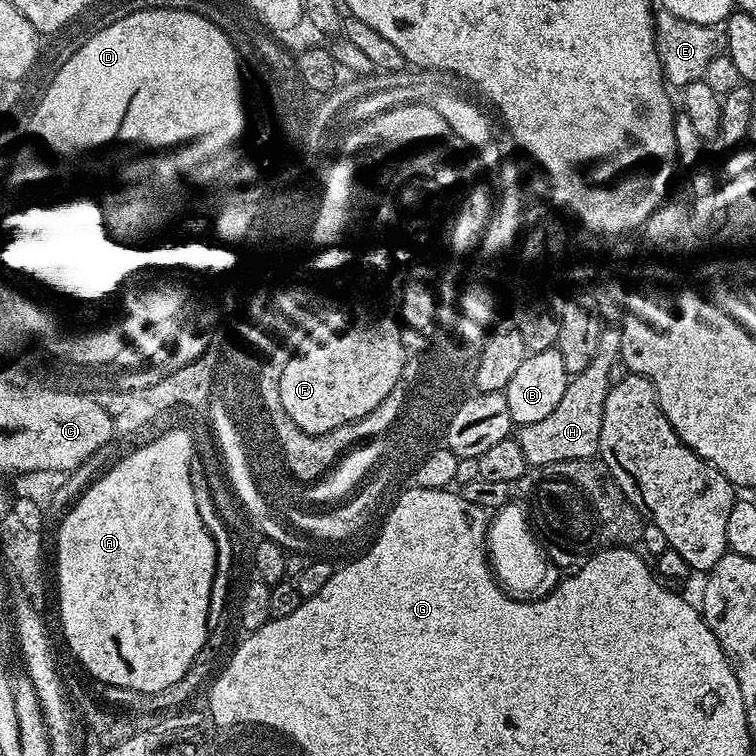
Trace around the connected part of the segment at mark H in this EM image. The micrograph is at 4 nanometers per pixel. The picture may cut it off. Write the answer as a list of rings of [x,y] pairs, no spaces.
[[[616,326],[601,327],[596,357],[588,363],[586,370],[575,373],[562,394],[562,402],[542,422],[519,425],[514,439],[526,454],[526,462],[533,468],[546,470],[554,462],[567,460],[591,460],[599,453],[602,434],[602,406],[606,406],[606,394],[612,387],[610,366],[620,359],[622,334]]]

